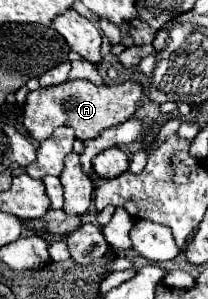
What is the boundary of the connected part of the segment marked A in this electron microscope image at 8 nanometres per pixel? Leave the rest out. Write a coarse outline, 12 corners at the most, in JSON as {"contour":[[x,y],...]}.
{"contour":[[89,80],[27,94],[23,126],[37,142],[57,126],[89,140],[129,120],[143,88]]}

